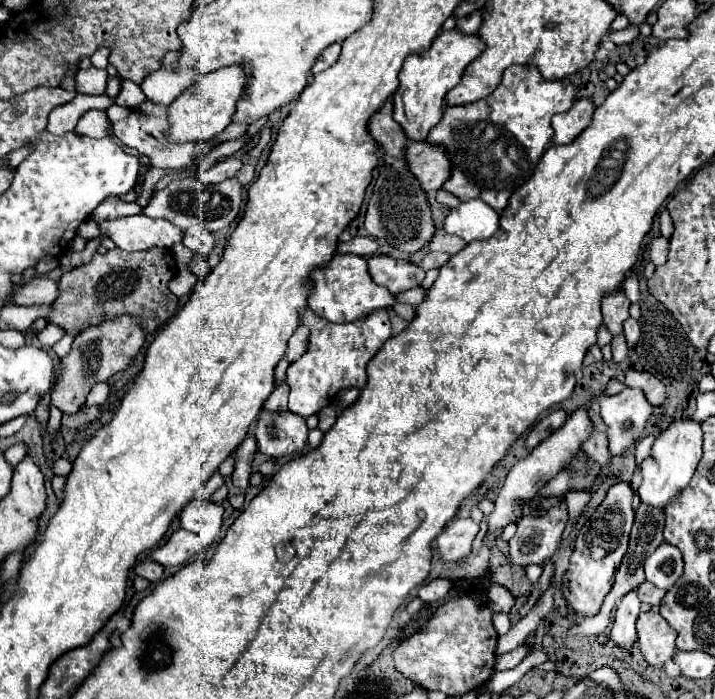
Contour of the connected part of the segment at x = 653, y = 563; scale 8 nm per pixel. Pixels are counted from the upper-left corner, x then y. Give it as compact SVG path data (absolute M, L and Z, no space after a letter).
M663 542L647 560L645 560L645 578L657 588L671 588L683 574L683 556L681 550L673 544Z

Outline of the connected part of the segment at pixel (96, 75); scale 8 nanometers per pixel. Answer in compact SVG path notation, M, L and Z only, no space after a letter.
M91 66L89 70L79 70L75 76L77 90L83 94L105 94L107 88L107 70Z

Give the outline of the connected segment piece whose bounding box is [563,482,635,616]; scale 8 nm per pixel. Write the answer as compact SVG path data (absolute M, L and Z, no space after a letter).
M617 482L609 488L605 500L599 504L595 514L589 520L589 526L583 528L575 540L575 550L571 554L569 570L563 576L563 596L567 600L567 606L573 608L573 612L583 616L593 616L603 604L603 598L613 586L613 576L625 556L625 548L629 542L629 532L635 520L633 510L633 496L629 482Z

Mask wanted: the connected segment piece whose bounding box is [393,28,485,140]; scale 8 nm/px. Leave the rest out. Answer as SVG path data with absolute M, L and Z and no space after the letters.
M453 28L441 32L427 52L413 54L405 60L399 74L399 90L393 96L393 118L401 124L409 140L427 138L431 126L435 126L443 116L445 94L461 82L465 68L471 64L471 60L481 56L483 50L485 42L477 34L465 34L459 28Z

